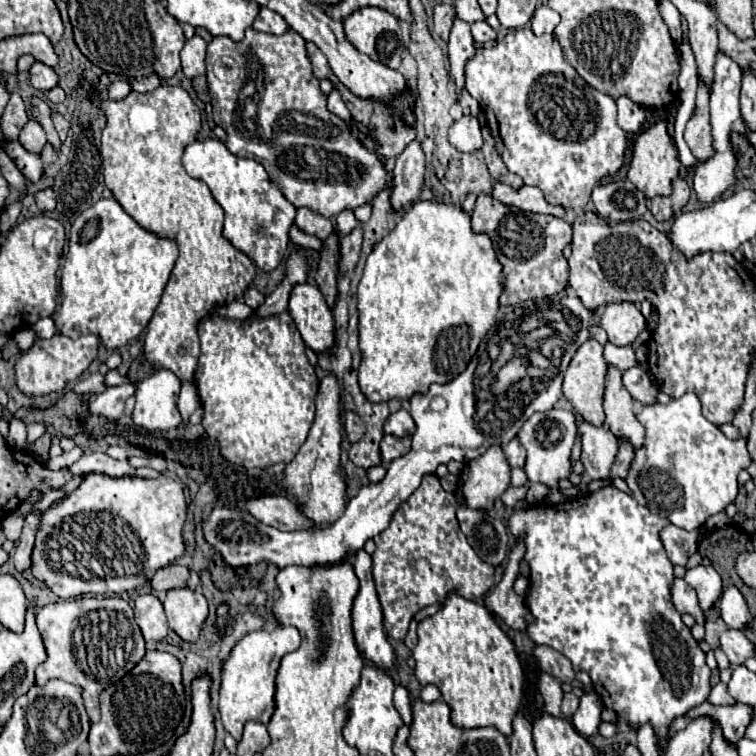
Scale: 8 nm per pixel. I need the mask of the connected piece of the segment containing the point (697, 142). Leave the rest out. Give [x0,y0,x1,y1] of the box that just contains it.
[684,81,714,161]

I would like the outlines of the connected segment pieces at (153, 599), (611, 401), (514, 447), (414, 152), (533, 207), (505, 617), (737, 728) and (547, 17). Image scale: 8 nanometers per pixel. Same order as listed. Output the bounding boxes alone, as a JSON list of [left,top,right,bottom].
[[134,593,168,641],[604,365,644,447],[502,439,526,467],[390,141,424,211],[490,183,566,217],[484,539,526,631],[687,701,754,743],[532,5,560,35]]

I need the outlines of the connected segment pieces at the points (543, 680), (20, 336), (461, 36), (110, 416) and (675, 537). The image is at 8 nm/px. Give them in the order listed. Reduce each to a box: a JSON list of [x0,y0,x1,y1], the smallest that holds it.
[[538,673,564,717],[12,329,36,351],[448,17,474,93],[88,383,134,421],[660,525,700,565]]

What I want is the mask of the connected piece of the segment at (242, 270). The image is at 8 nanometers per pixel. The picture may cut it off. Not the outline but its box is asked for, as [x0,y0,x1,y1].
[100,83,256,383]

